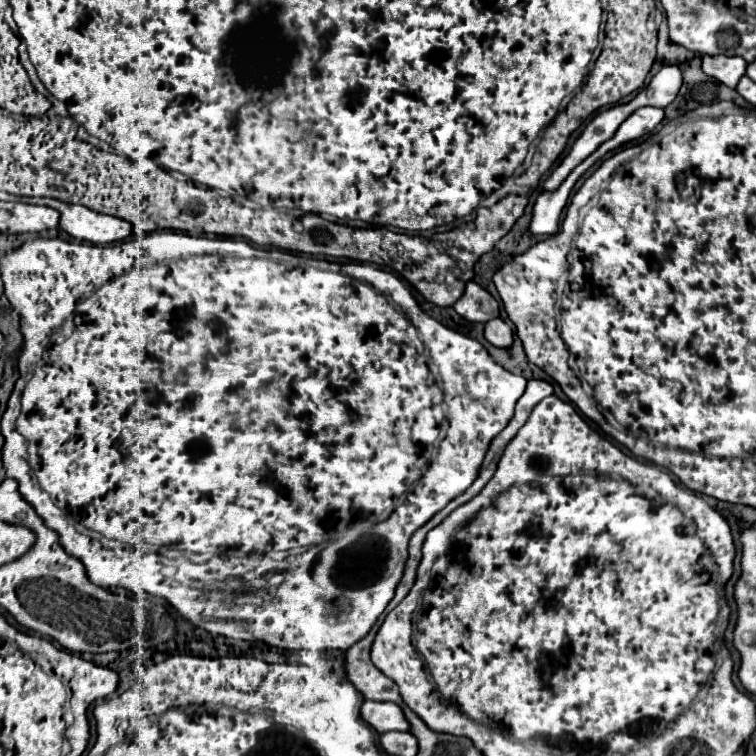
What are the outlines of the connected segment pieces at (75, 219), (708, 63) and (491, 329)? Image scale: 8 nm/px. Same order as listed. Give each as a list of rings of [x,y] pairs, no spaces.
[[[38,197],[34,205],[48,205],[60,213],[60,227],[74,239],[108,245],[132,235],[132,225],[124,219],[96,213],[84,205],[72,205],[58,199]]]
[[[702,55],[702,71],[708,77],[714,77],[734,89],[740,77],[746,71],[746,61],[742,57],[726,57],[726,55]]]
[[[500,317],[490,319],[488,323],[484,323],[484,337],[494,343],[496,347],[510,347],[512,345],[512,327],[502,321]]]

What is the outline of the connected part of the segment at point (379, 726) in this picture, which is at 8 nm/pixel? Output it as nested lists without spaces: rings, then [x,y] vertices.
[[[364,701],[360,707],[360,717],[372,725],[378,733],[386,731],[408,731],[410,725],[402,713],[402,709],[394,703],[380,701]]]

